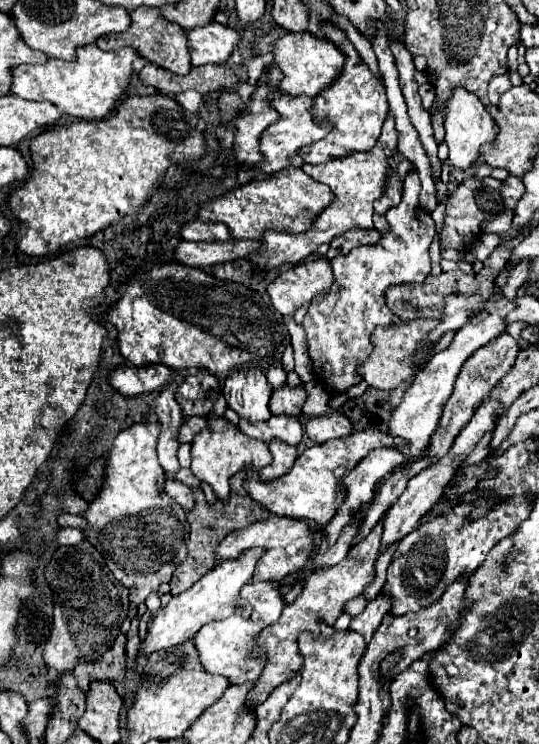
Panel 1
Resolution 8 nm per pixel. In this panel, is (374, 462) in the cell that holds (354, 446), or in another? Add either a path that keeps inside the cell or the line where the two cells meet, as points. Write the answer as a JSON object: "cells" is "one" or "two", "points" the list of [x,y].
{"cells":"two","points":[[346,490],[343,485],[345,475],[354,468],[357,468],[358,464],[370,452],[378,448],[389,448],[398,449],[401,453],[406,454]]}

